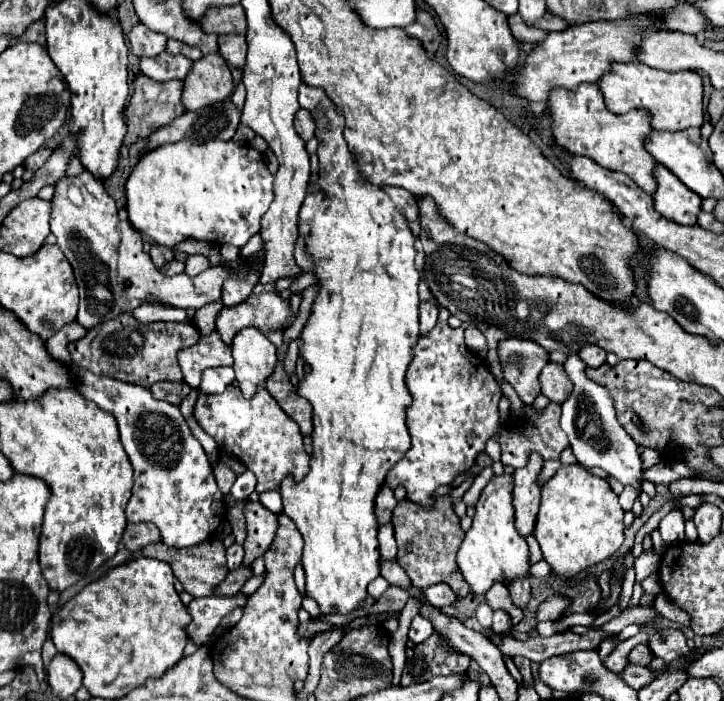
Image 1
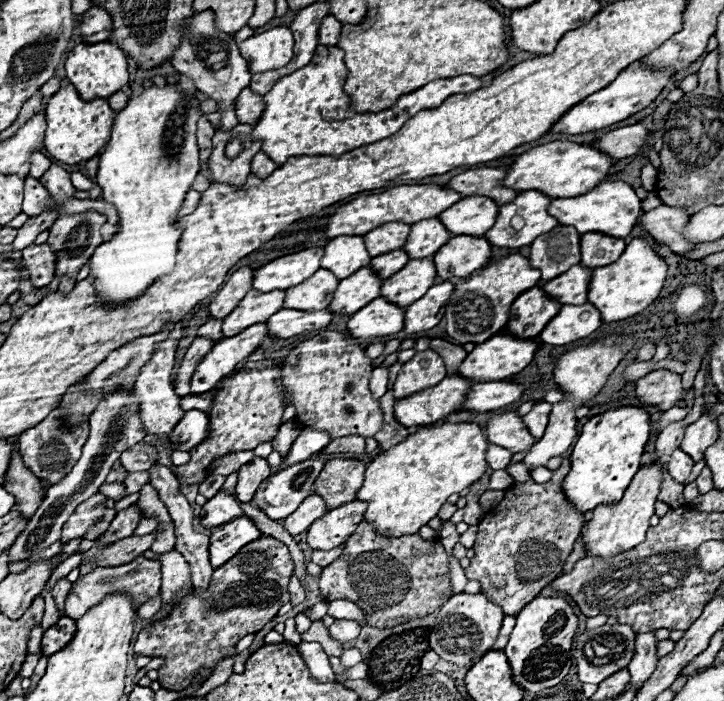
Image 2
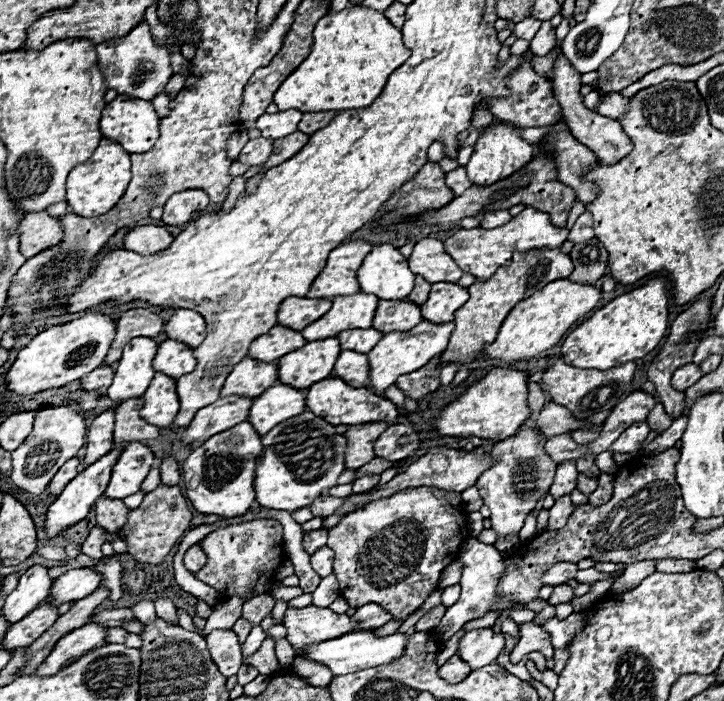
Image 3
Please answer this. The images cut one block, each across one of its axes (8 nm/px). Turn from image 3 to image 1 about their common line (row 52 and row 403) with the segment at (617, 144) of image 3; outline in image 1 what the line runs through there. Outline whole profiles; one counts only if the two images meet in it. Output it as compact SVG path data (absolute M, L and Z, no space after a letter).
M554 362L546 364L540 374L540 384L542 384L542 394L558 404L562 404L572 394L572 382L568 380L568 374L564 372L562 364Z

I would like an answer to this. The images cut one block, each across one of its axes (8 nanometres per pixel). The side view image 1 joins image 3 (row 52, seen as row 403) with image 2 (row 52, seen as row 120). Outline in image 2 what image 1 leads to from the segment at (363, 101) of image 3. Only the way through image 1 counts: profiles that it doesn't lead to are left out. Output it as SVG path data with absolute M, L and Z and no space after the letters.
M318 46L308 66L280 78L268 94L264 94L266 110L256 122L252 138L262 142L266 152L276 164L284 164L290 156L340 156L354 148L388 138L404 126L412 114L440 106L444 98L452 94L466 94L480 88L482 78L454 76L428 82L414 94L398 98L398 104L388 112L364 112L358 114L350 108L350 96L344 92L348 70L344 64L344 52L336 46Z

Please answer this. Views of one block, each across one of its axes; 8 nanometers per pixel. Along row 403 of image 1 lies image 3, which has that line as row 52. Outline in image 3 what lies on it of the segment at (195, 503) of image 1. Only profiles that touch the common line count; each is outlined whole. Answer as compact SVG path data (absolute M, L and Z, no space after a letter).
M140 22L124 38L112 38L110 42L96 44L94 52L98 56L98 68L104 74L106 86L118 94L130 94L132 98L150 100L164 90L174 74L170 68L170 52L164 46L154 44L146 22Z

